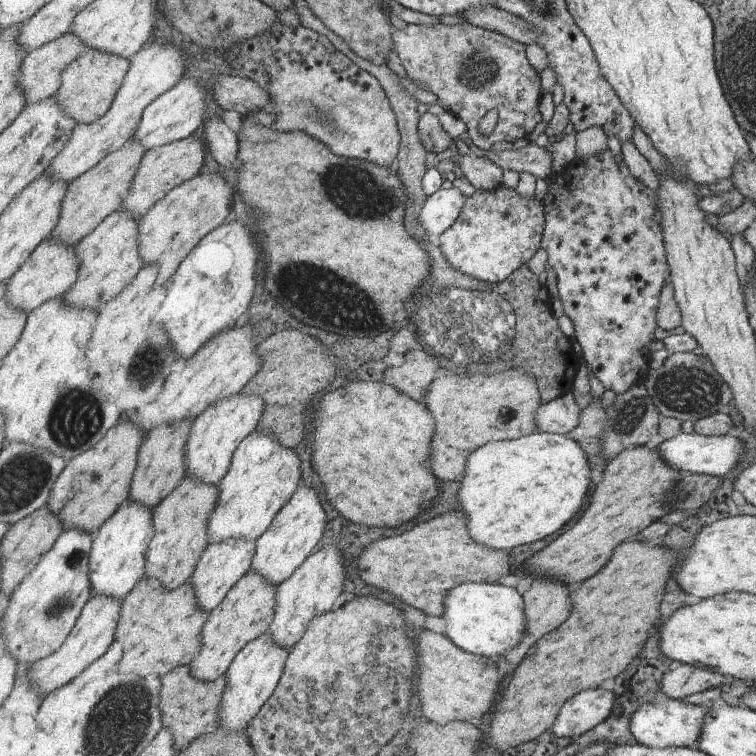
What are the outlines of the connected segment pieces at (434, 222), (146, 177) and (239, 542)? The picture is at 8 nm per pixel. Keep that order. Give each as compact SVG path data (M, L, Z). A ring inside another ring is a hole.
M457 188L439 189L427 199L419 222L427 232L441 236L459 220L467 199Z
M193 134L183 140L177 140L161 148L153 148L147 151L141 160L141 166L137 170L133 188L129 190L129 196L123 200L122 208L131 212L135 218L144 217L160 200L163 200L174 188L191 180L199 174L199 170L205 164L205 152L209 152L206 136L199 138Z
M227 538L223 542L208 544L197 564L197 570L189 580L195 586L197 602L203 610L212 613L227 598L229 591L248 574L257 554L257 540Z

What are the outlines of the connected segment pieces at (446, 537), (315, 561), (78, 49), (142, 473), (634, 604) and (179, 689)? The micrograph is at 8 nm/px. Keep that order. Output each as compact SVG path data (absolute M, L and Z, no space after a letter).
M449 511L417 523L403 534L383 534L359 555L358 572L366 584L393 594L427 615L442 617L445 598L457 586L477 581L496 583L511 574L513 562L507 550L489 548L471 538L469 520L463 512Z
M329 544L313 553L285 582L277 587L276 615L269 631L281 648L292 649L305 636L315 616L340 604L345 588L345 568L341 546Z
M71 32L61 36L49 44L33 50L27 55L21 70L19 70L19 84L25 92L25 98L27 98L27 105L35 104L35 102L41 102L51 96L57 95L61 88L61 79L63 78L63 72L67 70L67 67L79 58L83 52L87 50L85 42Z
M189 418L172 424L161 424L147 434L148 439L141 446L136 475L131 487L129 498L131 501L139 502L154 510L186 478L185 446L189 442L193 423L194 421Z
M636 538L625 541L616 548L612 559L608 562L609 566L605 566L597 576L585 580L585 584L577 592L573 592L571 618L561 628L547 634L535 646L537 652L529 654L523 660L523 664L517 668L515 676L510 680L503 694L503 700L495 708L497 714L493 716L493 720L488 716L490 723L493 722L491 724L493 730L489 731L489 738L485 740L486 745L495 745L499 751L507 754L507 750L539 738L557 722L559 710L569 698L573 698L581 690L599 688L605 680L619 676L639 656L639 652L645 646L645 634L649 640L651 628L661 618L659 606L665 596L665 584L671 578L673 564L677 564L675 560L677 556L669 550L671 548L663 544L651 544L649 541L643 542Z
M187 664L177 666L175 670L161 676L162 693L161 702L159 702L159 710L163 716L161 720L163 720L163 727L173 732L177 753L189 748L196 738L221 730L219 708L221 708L221 699L225 696L225 690L227 690L227 675L213 682L205 682L192 676L190 665Z

